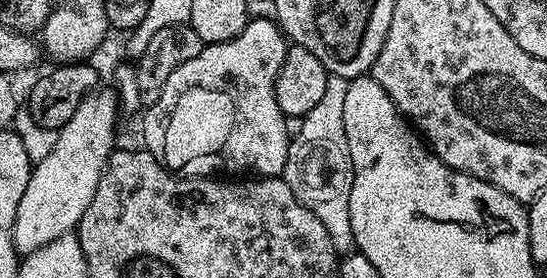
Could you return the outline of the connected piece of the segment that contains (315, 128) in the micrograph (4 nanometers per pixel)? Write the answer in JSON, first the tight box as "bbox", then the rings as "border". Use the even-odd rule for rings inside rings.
{"bbox":[282,76,356,255],"border":[[[329,76],[322,99],[318,99],[318,104],[310,107],[310,111],[304,117],[303,132],[289,140],[288,158],[282,174],[290,191],[294,191],[296,198],[310,211],[314,211],[314,216],[322,222],[322,227],[326,227],[326,235],[330,235],[330,243],[334,243],[337,254],[340,255],[347,255],[356,249],[354,227],[350,227],[350,187],[354,183],[354,171],[350,147],[346,143],[346,127],[342,123],[348,83],[349,78]]]}

